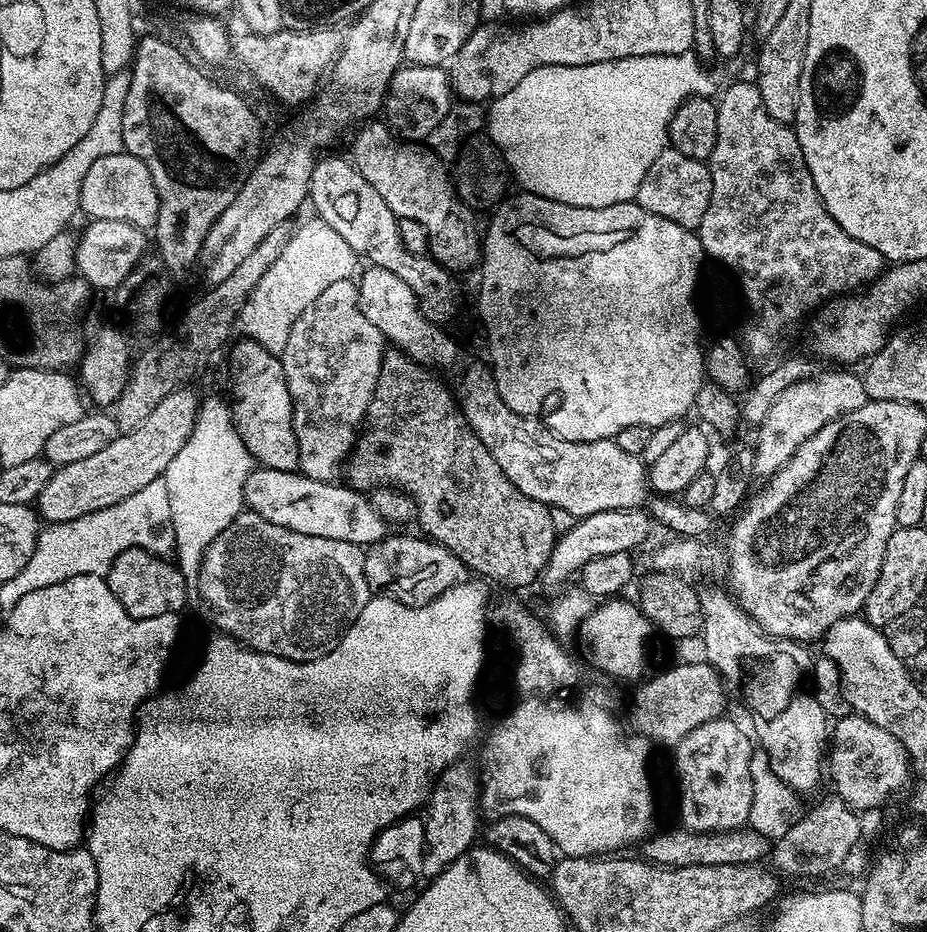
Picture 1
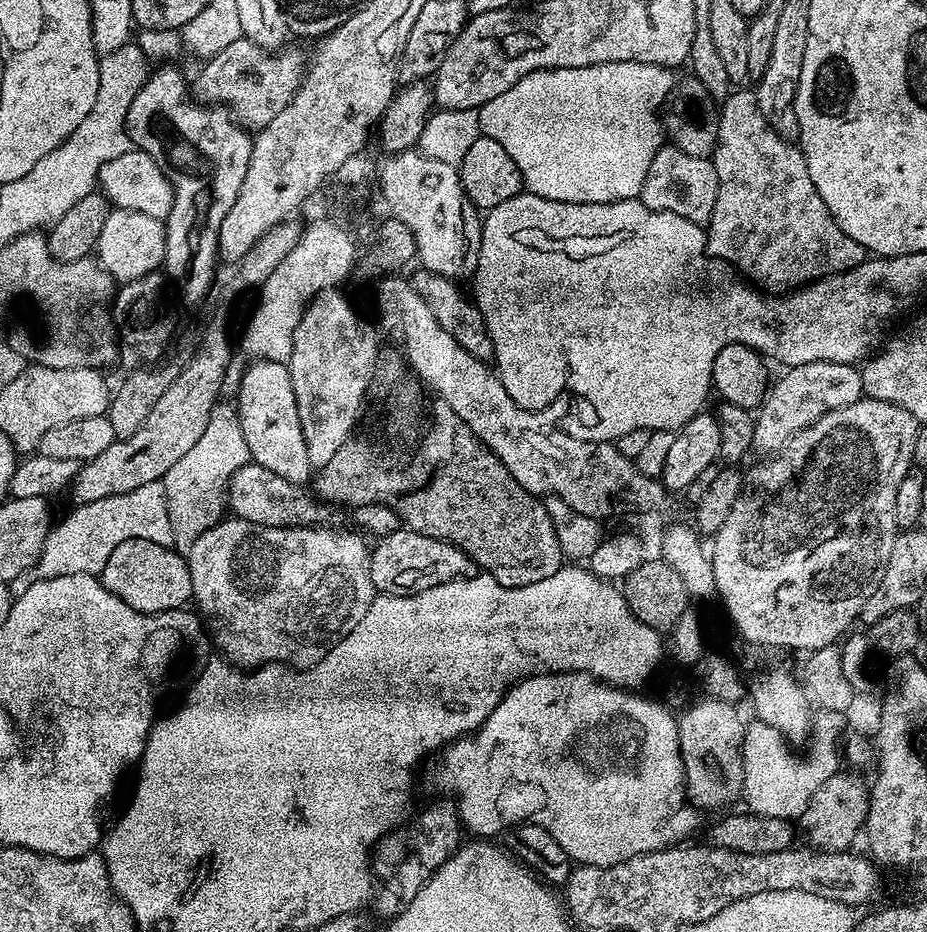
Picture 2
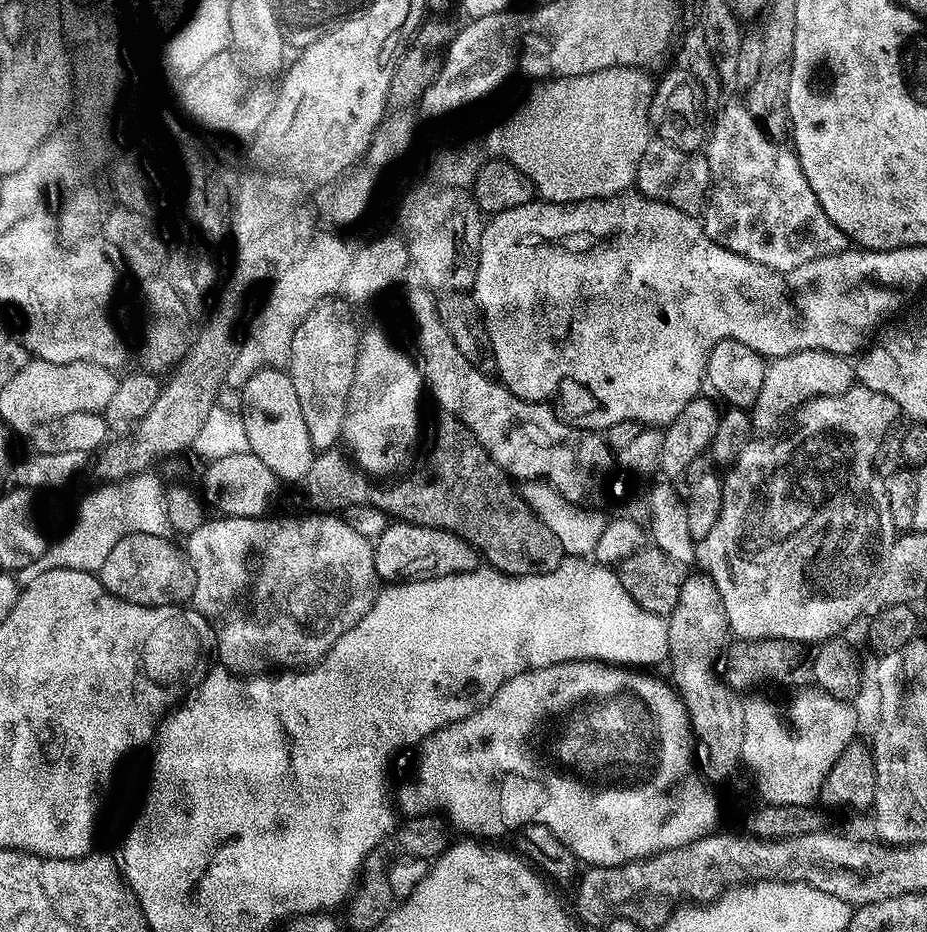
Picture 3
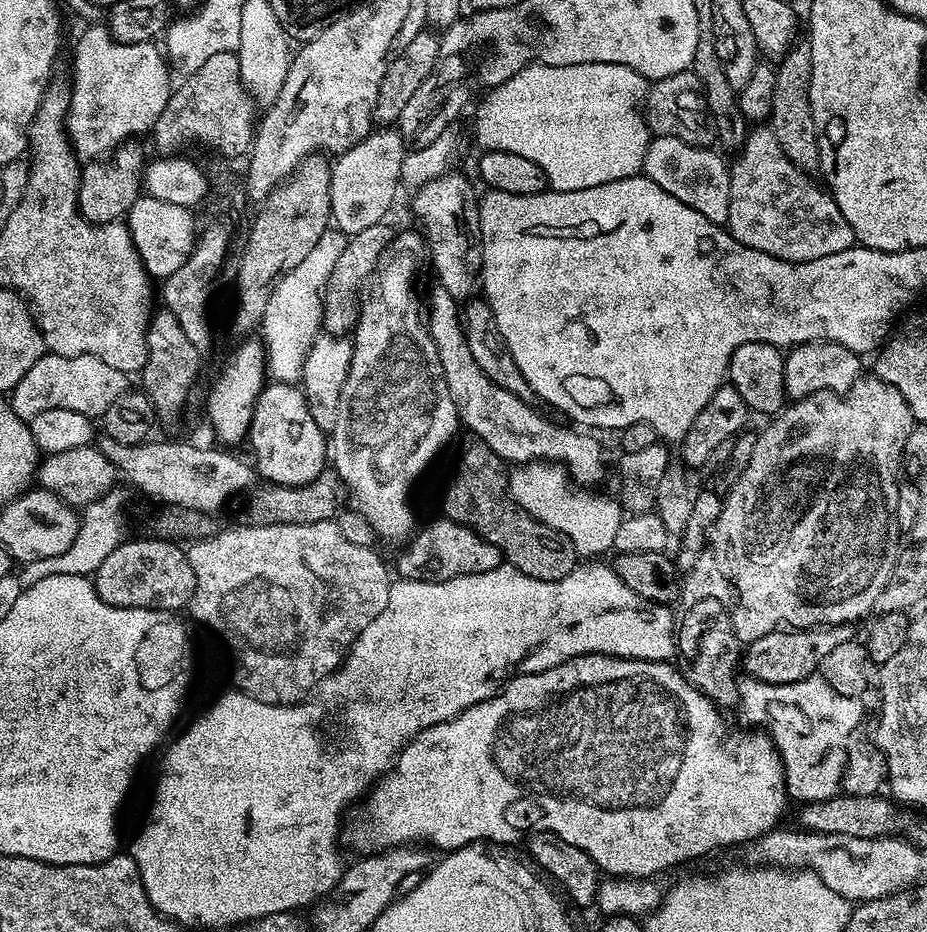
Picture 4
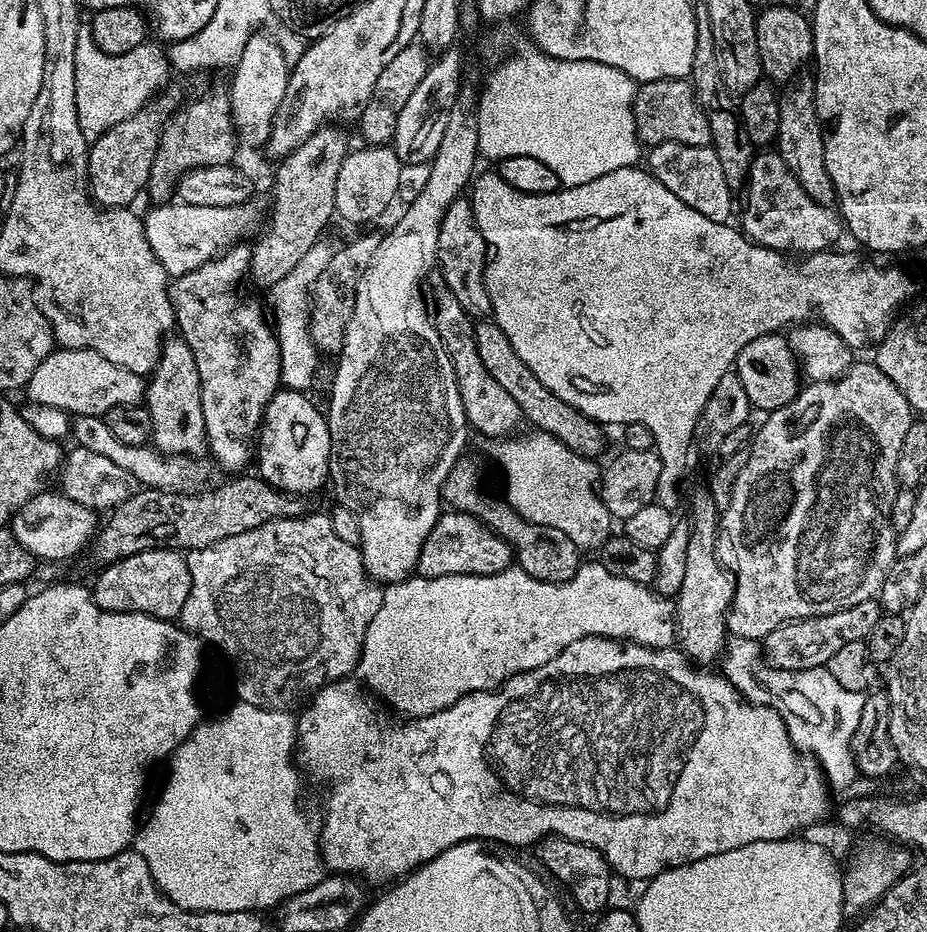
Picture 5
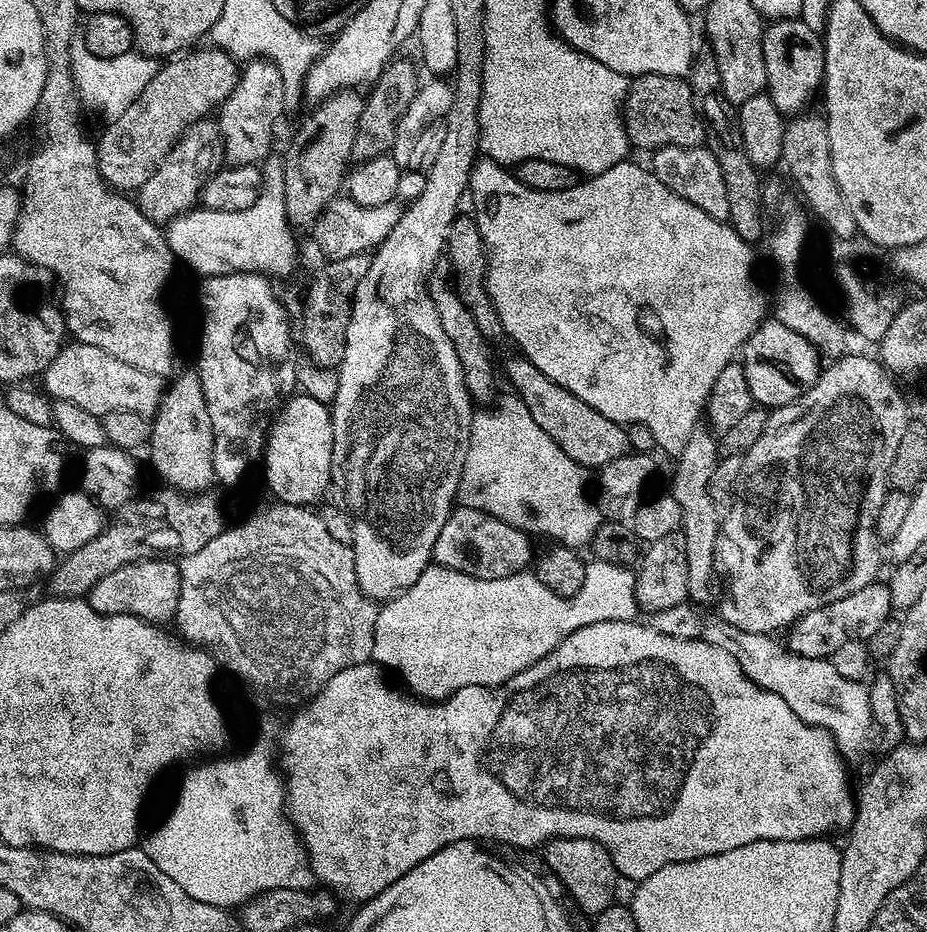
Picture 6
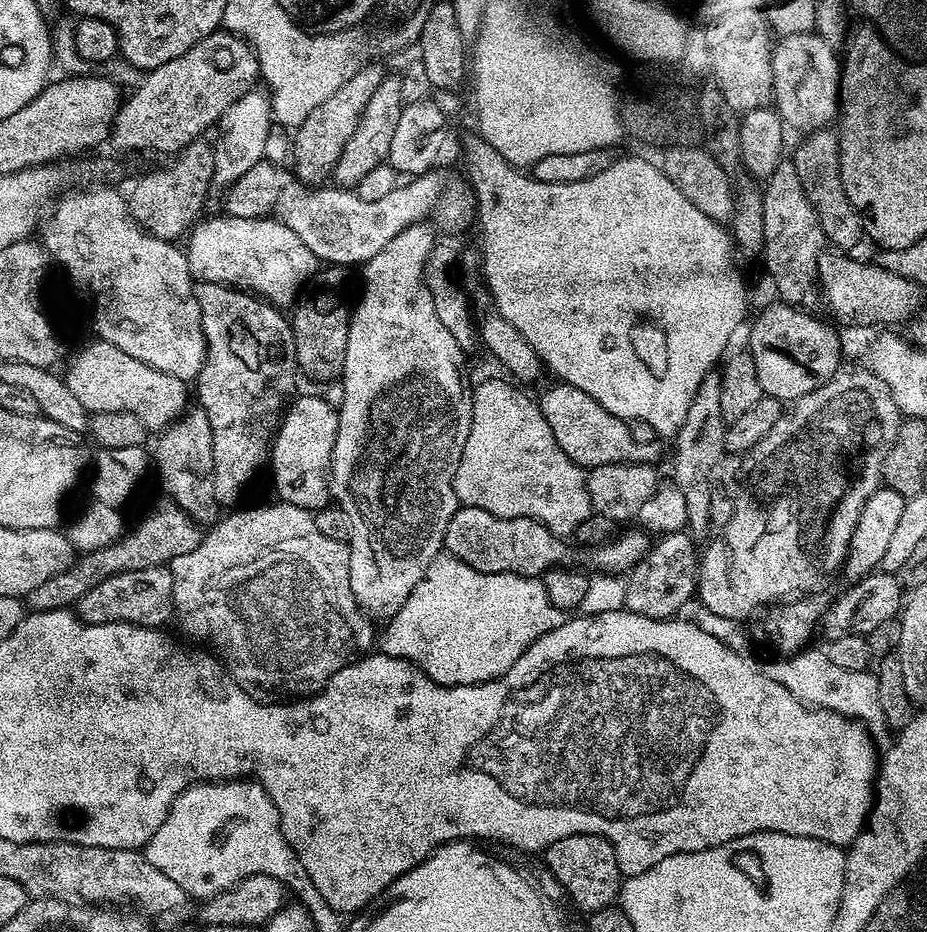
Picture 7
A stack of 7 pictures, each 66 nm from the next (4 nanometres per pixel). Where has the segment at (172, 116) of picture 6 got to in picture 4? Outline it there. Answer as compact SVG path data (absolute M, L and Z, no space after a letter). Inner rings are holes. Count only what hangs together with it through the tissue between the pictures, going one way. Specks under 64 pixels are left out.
M136 142L120 144L103 158L87 163L80 174L80 192L76 203L80 215L90 224L114 224L127 217L134 202L142 195L142 177L146 157Z

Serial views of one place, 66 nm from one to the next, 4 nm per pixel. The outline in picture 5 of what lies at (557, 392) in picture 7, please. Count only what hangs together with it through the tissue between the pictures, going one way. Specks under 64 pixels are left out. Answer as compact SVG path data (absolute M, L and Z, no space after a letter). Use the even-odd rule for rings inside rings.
M481 319L475 325L475 330L476 353L478 358L482 358L482 366L486 366L490 378L494 378L494 382L498 382L498 386L502 386L502 390L506 390L506 394L510 394L510 398L518 402L521 417L527 423L529 420L535 431L558 438L558 442L562 442L579 456L599 457L599 452L604 448L605 429L595 420L586 418L586 414L582 414L574 406L562 402L558 394L550 394L550 390L546 390L546 386L542 386L542 382L538 382L534 374L530 374L530 366L526 366L526 362L522 362L522 358L514 354L514 346L510 346L506 334L498 327L495 319Z

